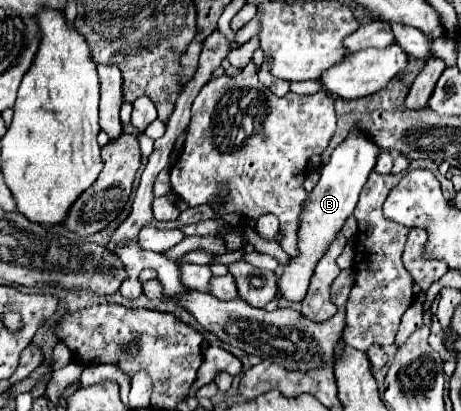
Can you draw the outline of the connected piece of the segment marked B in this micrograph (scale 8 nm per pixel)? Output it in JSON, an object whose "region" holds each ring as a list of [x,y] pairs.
{"region":[[[353,127],[353,131],[347,133],[343,143],[335,147],[331,159],[321,167],[321,179],[315,185],[315,189],[309,193],[309,203],[305,203],[305,211],[299,219],[299,255],[291,259],[291,263],[285,267],[279,279],[279,291],[285,299],[301,301],[305,297],[317,261],[325,255],[337,231],[341,231],[345,219],[353,213],[359,193],[367,183],[369,173],[375,167],[375,159],[379,157],[379,151],[381,151],[379,145],[373,143],[373,139],[365,131]]]}

